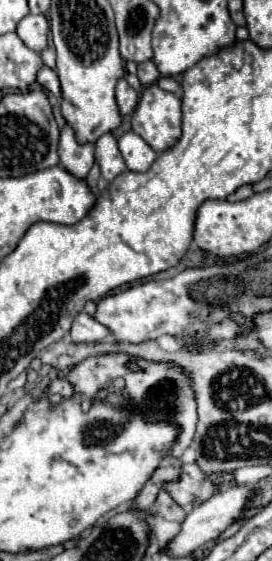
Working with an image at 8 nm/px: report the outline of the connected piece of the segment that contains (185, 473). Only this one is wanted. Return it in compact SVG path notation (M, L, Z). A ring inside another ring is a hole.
M180 461L180 469L180 481L168 481L168 485L164 485L164 489L180 507L192 507L194 503L202 503L222 489L222 485L218 487L210 483L194 463Z

